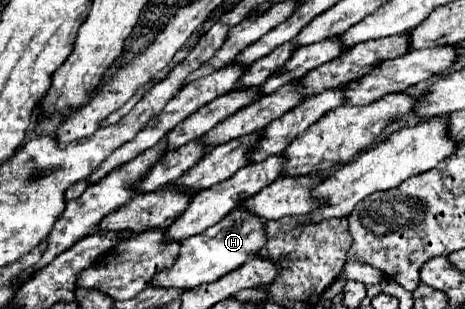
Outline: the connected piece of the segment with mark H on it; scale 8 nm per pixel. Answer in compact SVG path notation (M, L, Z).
M233 209L223 217L217 225L205 229L203 233L189 237L181 243L179 257L175 257L175 265L161 269L155 273L155 277L149 281L151 287L177 287L177 289L195 289L203 283L213 283L219 277L227 275L229 271L241 267L245 261L257 255L257 251L267 241L263 231L263 221L247 211Z

